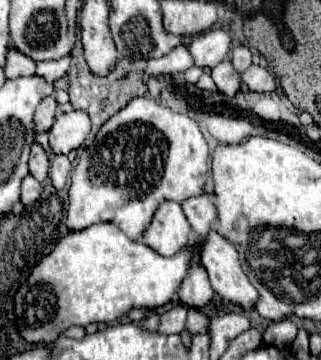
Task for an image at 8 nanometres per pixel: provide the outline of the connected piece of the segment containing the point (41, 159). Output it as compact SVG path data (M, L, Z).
M32 145L32 153L30 153L30 161L28 161L28 169L30 175L36 177L36 181L44 183L48 179L48 169L50 169L50 161L44 153L44 149L40 145Z

